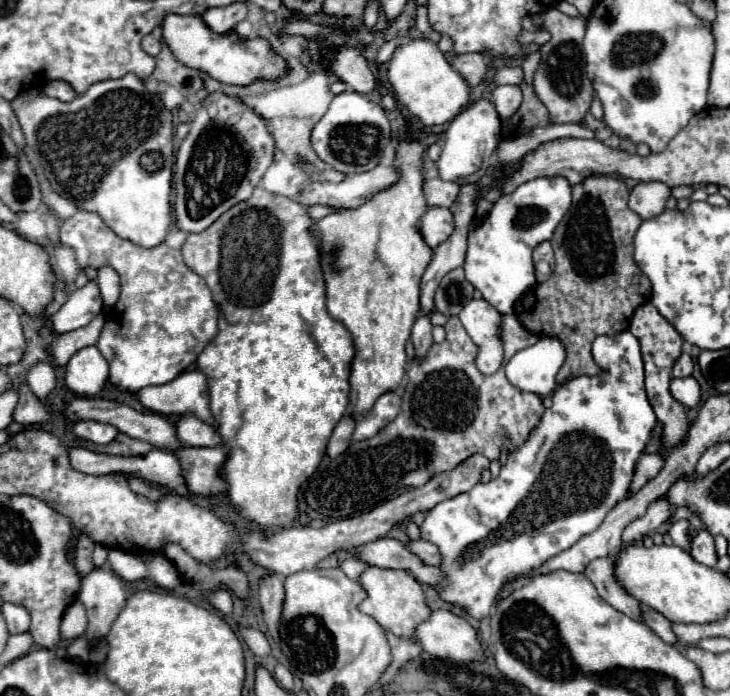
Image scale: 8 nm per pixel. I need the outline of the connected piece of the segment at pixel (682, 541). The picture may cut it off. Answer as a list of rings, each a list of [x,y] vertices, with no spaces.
[[[680,519],[680,521],[674,521],[670,531],[668,531],[672,541],[674,541],[674,545],[684,549],[684,551],[690,551],[690,533],[688,533],[688,527],[690,527],[688,519]]]

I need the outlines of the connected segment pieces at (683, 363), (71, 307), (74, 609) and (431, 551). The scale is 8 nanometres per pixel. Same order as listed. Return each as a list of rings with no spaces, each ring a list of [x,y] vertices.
[[[682,353],[680,359],[674,363],[672,377],[688,377],[688,375],[692,375],[692,367],[694,367],[692,357],[688,353]]]
[[[88,281],[84,287],[76,289],[70,299],[52,317],[54,333],[68,333],[88,325],[98,313],[102,313],[104,301],[98,289],[98,281]]]
[[[74,601],[74,605],[70,605],[70,609],[66,609],[66,613],[62,617],[62,625],[60,625],[62,639],[66,639],[66,641],[76,639],[76,637],[84,635],[86,627],[88,627],[86,609],[82,609],[80,601]]]
[[[406,541],[404,543],[422,563],[426,565],[438,565],[440,563],[440,553],[438,553],[438,547],[434,543],[428,543],[428,541]]]

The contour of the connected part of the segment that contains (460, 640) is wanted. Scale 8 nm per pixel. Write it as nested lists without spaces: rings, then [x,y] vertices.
[[[432,609],[430,617],[418,625],[418,629],[416,629],[416,639],[418,639],[418,643],[422,645],[422,649],[424,649],[426,653],[430,653],[432,657],[450,659],[450,661],[458,661],[458,663],[482,661],[482,659],[484,659],[482,645],[480,645],[480,641],[478,641],[476,631],[472,629],[472,625],[470,625],[464,617],[458,617],[458,615],[450,613],[448,609]]]

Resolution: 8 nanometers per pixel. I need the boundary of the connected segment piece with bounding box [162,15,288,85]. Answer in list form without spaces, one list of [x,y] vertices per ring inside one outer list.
[[[168,15],[162,23],[162,33],[164,33],[164,41],[168,43],[170,51],[174,53],[174,57],[178,61],[182,61],[184,65],[204,71],[210,77],[214,77],[220,83],[228,83],[228,85],[250,85],[254,79],[264,77],[264,79],[278,79],[282,77],[288,69],[282,57],[278,57],[266,39],[238,39],[234,41],[234,37],[230,33],[226,35],[218,35],[212,33],[204,21],[200,17],[194,15]]]

